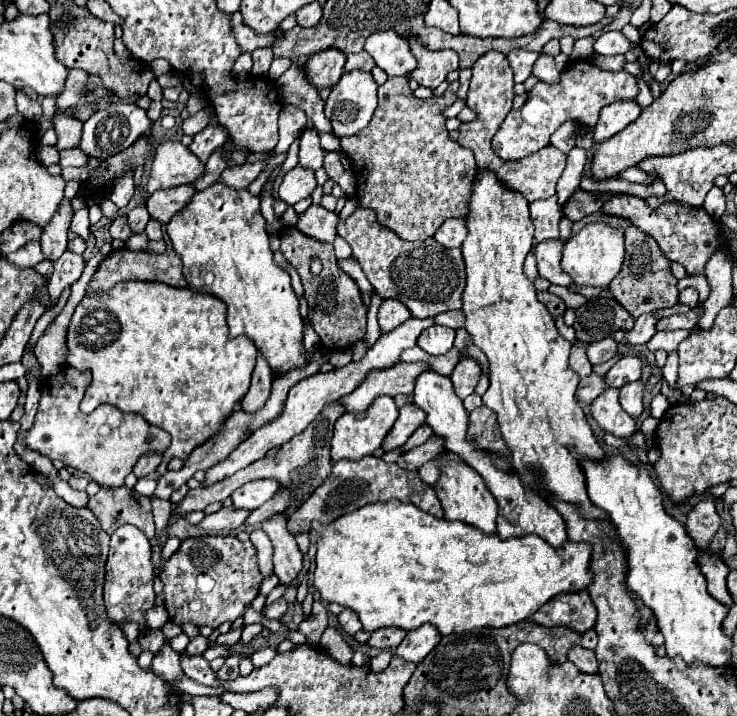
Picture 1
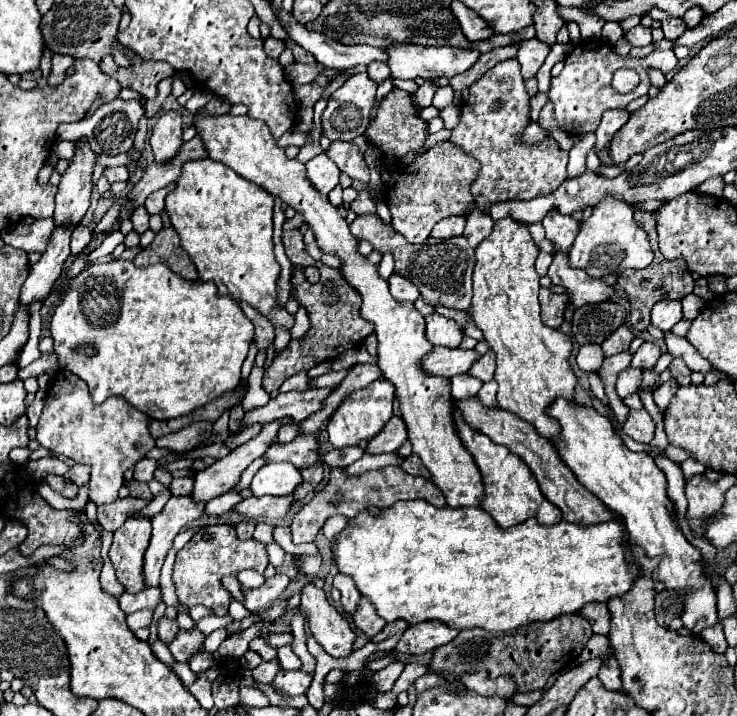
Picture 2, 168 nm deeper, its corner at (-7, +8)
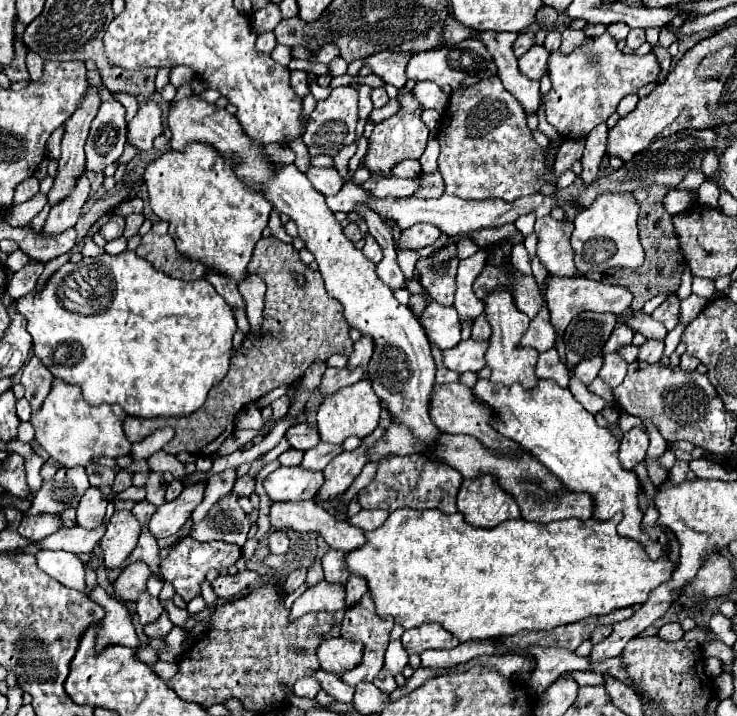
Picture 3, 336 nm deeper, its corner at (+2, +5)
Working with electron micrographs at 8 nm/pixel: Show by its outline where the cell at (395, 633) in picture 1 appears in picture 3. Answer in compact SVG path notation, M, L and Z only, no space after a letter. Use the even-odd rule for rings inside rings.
M364 594L360 598L360 602L356 606L352 606L350 610L346 610L346 616L342 620L342 636L346 640L356 640L356 642L362 642L364 644L364 658L362 658L362 664L350 672L346 672L342 676L342 682L348 684L348 686L356 686L360 682L372 682L374 676L382 670L382 664L384 664L384 652L386 652L386 646L390 642L390 630L392 630L394 622L392 618L380 618L374 610L374 602L370 598L370 594Z

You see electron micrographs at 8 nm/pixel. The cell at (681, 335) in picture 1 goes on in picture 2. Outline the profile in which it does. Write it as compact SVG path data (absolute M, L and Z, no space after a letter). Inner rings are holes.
M695 293L685 297L683 299L683 317L685 319L695 319L701 313L701 307L703 307L703 299L697 297Z

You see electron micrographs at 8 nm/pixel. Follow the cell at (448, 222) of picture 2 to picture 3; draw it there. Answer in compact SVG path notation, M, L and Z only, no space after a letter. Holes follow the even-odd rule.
M416 224L416 226L410 226L408 230L402 230L398 246L402 250L418 250L424 246L432 246L440 236L442 236L442 230L436 230L436 226Z

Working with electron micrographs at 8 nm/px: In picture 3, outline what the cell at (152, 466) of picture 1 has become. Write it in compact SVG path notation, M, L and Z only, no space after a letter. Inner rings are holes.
M120 470L120 472L116 474L116 480L114 480L114 484L112 484L112 490L114 490L114 492L122 492L122 490L126 490L128 486L132 486L132 478L134 478L132 472L128 472L128 470Z

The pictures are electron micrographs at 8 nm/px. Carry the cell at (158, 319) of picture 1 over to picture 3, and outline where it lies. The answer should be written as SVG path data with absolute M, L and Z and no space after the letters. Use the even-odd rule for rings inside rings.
M128 250L118 254L118 256L102 254L102 256L96 256L96 258L82 258L80 264L68 262L66 266L62 266L48 280L46 288L40 294L30 292L24 298L16 300L16 310L22 316L26 316L28 326L30 326L30 336L34 340L32 342L34 344L34 354L44 362L44 366L52 372L52 376L62 378L68 384L80 386L82 394L84 394L84 400L92 406L118 404L118 406L124 408L124 412L128 416L138 416L138 418L168 418L168 416L178 418L178 416L192 414L194 410L198 410L204 404L204 398L208 396L208 390L212 386L216 386L216 382L220 382L220 378L224 378L224 374L228 372L228 362L232 358L232 336L238 330L232 308L224 302L224 298L220 298L220 294L216 294L214 286L206 278L200 278L196 282L174 280L174 278L166 276L164 272L158 272L146 260L138 258L134 252L128 252Z

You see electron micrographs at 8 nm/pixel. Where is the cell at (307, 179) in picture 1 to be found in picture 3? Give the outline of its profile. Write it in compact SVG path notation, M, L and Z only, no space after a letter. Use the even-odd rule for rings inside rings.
M310 166L308 170L306 170L306 176L308 176L308 180L312 182L312 186L320 192L320 194L324 194L324 196L332 196L332 194L336 194L340 188L342 188L342 178L338 176L338 172L334 170L334 168L316 168L316 166Z

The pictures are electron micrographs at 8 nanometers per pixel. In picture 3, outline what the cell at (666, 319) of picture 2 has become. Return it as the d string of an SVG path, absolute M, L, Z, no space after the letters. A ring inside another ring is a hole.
M672 294L652 312L652 318L662 322L666 326L666 330L672 330L678 324L678 310L680 310L680 300L678 300L678 296Z

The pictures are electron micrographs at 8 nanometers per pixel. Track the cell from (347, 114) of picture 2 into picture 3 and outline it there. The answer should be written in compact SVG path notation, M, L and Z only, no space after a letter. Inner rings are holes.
M340 86L334 88L332 94L318 102L314 112L310 114L310 120L306 124L304 142L312 156L316 154L328 154L334 156L340 146L354 144L356 140L356 122L358 122L358 92L352 86Z

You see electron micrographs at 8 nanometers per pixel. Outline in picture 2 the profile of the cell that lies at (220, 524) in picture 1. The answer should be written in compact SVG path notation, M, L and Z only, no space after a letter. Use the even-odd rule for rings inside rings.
M249 497L243 499L235 511L241 513L245 519L249 521L259 521L259 519L271 519L271 521L279 521L283 519L291 507L295 505L295 499L289 497Z

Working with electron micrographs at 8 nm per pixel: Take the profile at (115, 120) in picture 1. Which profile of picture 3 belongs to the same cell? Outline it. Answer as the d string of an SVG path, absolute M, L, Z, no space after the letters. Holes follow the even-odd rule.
M116 100L102 102L96 118L92 120L86 140L86 170L102 172L108 164L116 162L126 144L124 106Z

